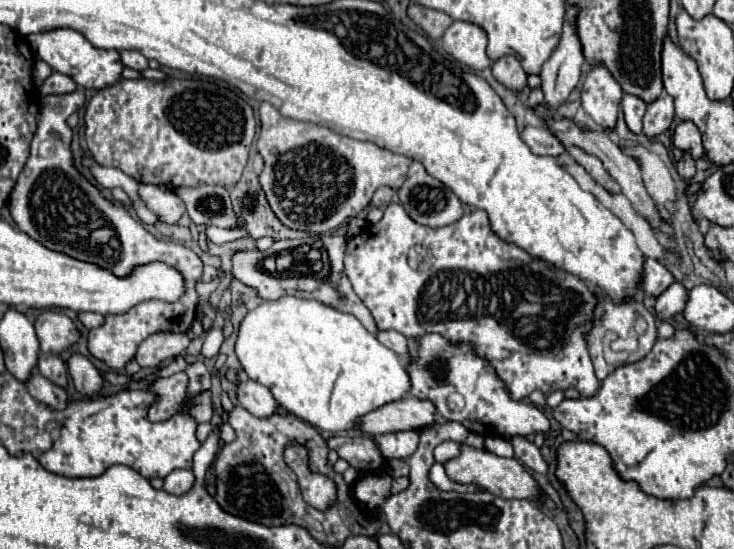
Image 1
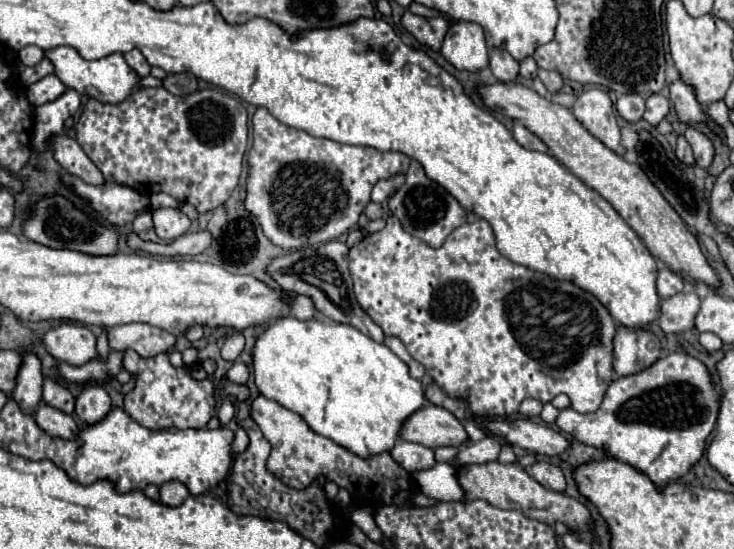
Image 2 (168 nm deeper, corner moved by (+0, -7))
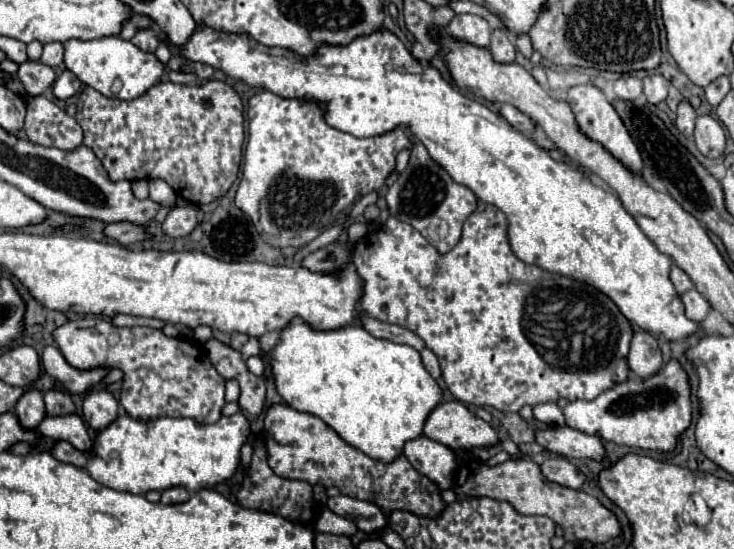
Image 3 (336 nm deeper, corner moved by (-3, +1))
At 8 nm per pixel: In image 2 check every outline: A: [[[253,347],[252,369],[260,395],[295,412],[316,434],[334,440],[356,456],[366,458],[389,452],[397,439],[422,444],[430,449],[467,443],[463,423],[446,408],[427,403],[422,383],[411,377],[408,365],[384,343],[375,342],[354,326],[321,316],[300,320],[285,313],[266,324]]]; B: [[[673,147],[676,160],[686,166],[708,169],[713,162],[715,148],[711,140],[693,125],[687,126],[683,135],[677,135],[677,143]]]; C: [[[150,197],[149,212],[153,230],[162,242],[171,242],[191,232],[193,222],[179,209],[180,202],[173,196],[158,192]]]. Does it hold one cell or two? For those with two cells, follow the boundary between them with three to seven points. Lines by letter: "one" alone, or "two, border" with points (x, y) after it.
A: two, border (426, 403), (416, 409), (401, 424), (398, 432), (399, 438)
B: two, border (684, 135), (691, 148), (695, 164)
C: two, border (150, 208), (158, 208), (160, 206), (178, 208)

